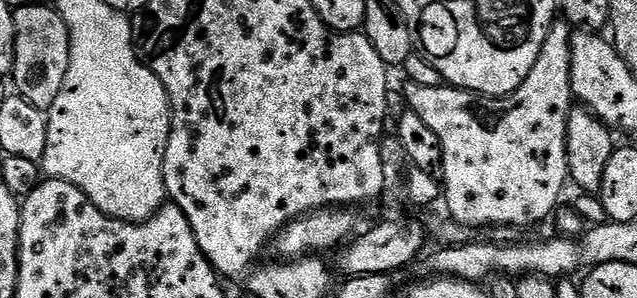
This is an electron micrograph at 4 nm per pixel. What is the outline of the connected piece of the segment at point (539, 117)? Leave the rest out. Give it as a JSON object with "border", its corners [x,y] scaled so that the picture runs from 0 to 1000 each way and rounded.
{"border":[[[868,77],[838,235],[799,322],[768,329],[708,289],[636,279],[639,359],[694,477],[694,671],[703,681],[702,721],[716,748],[743,772],[768,758],[823,772],[827,752],[848,752],[871,715],[885,614],[895,604],[890,409],[901,366],[900,117],[890,77]]]}

